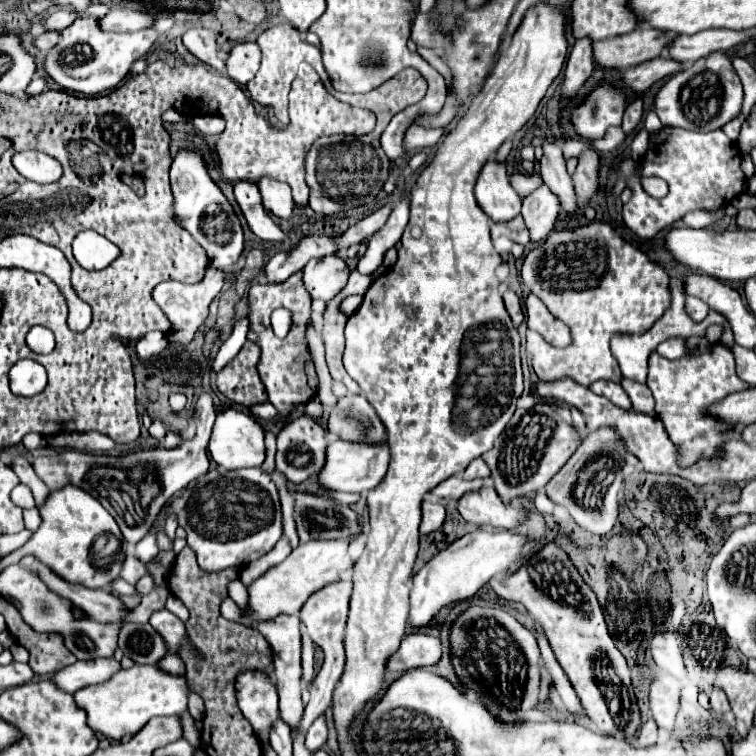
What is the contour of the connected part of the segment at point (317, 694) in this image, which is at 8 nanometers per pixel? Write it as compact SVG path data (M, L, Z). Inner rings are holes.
M334 582L324 586L322 590L314 592L306 604L300 610L300 620L306 626L308 636L312 638L314 644L318 644L324 650L324 664L320 668L320 672L316 674L312 686L310 686L310 702L304 708L302 720L296 726L296 732L306 734L308 728L312 726L312 722L324 714L324 710L332 704L332 692L334 686L338 684L338 680L344 674L344 664L346 664L346 656L344 656L344 628L346 628L346 618L348 618L348 600L350 600L350 592L352 592L352 582Z

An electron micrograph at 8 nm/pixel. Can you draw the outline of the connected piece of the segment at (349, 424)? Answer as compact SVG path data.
M364 396L340 398L328 414L328 434L362 444L386 442L386 428Z

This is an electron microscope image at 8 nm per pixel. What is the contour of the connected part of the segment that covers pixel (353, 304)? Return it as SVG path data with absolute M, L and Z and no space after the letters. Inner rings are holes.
M348 296L348 298L344 298L344 300L342 300L342 304L340 304L342 314L344 314L344 316L350 316L352 312L356 312L356 310L358 310L358 306L360 306L360 302L362 302L362 298L360 298L360 296Z

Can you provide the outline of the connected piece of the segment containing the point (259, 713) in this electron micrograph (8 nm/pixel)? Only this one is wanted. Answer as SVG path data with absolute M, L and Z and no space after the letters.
M248 670L236 678L238 706L244 718L252 724L258 740L270 750L268 728L278 718L276 684L264 670Z

